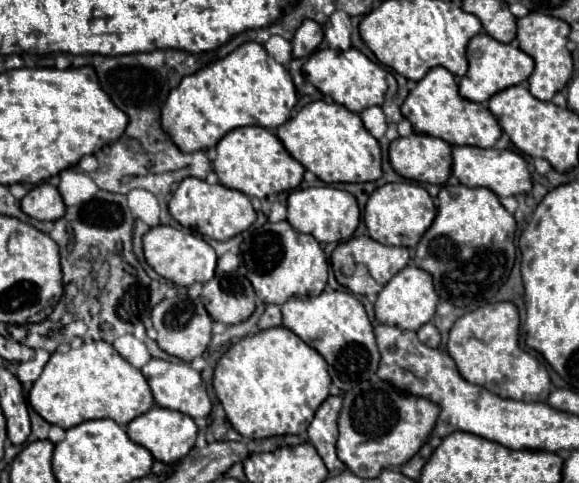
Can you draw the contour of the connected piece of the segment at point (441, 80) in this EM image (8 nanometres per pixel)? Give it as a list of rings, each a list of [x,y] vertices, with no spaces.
[[[442,66],[432,68],[416,84],[416,88],[410,90],[408,98],[402,104],[402,114],[404,118],[410,120],[416,134],[442,138],[450,146],[466,144],[466,146],[476,146],[476,148],[492,148],[502,134],[496,118],[488,112],[488,108],[484,104],[476,104],[462,98],[458,94],[458,84],[454,76]]]

